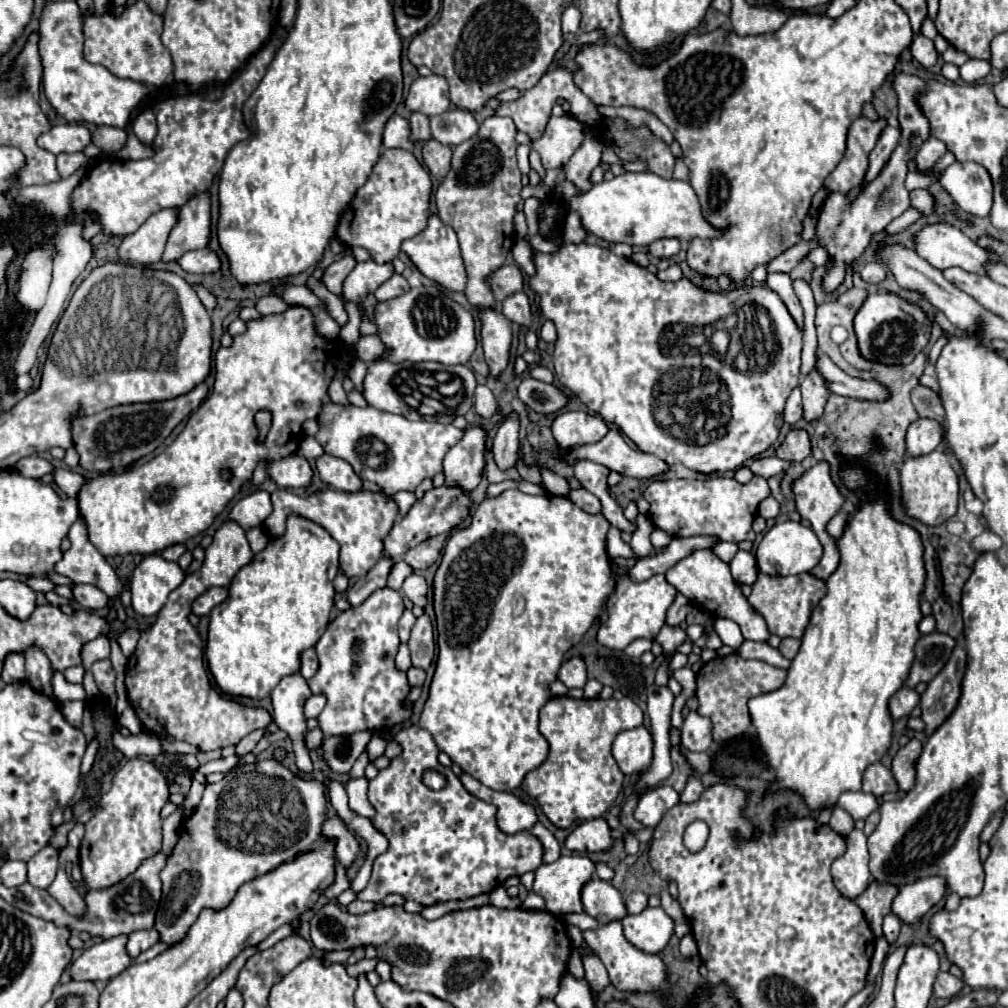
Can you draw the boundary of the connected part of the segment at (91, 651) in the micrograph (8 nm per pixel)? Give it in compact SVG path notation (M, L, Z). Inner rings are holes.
M96 637L96 641L90 641L88 645L84 645L84 653L82 653L84 667L92 667L94 661L98 659L108 659L110 657L110 641L108 637Z

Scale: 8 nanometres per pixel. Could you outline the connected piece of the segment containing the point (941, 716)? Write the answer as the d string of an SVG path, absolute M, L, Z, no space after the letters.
M956 645L944 669L928 683L928 689L920 699L926 735L932 735L934 729L942 725L956 707L956 701L960 697L960 677L964 673L964 667L966 667L966 649L962 645Z

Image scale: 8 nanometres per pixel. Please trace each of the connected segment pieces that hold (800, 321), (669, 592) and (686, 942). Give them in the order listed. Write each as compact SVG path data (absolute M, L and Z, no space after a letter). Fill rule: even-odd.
M770 273L768 279L766 279L766 285L780 295L782 303L786 305L786 309L790 311L792 319L796 321L796 325L800 327L800 331L804 331L804 311L802 311L802 305L792 289L792 279L786 275L786 273Z
M612 563L612 567L614 567L614 573L620 571L620 579L614 595L608 599L608 605L606 605L608 621L600 625L598 641L608 649L626 649L634 639L640 639L640 637L654 639L658 631L664 627L666 611L676 599L678 591L672 585L668 585L664 575L652 575L648 581L634 583L628 577L622 577L622 569L618 569L618 565Z
M690 933L680 941L680 953L682 953L684 957L696 957L696 955L698 955L696 941L694 941L694 937L692 937Z

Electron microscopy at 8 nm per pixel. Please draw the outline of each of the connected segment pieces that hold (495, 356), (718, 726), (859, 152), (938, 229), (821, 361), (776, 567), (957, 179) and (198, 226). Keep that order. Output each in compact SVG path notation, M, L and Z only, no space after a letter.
M486 309L478 313L482 319L484 357L490 367L490 375L498 379L506 371L510 359L510 345L512 345L510 321L502 315L500 309Z
M732 653L728 657L716 657L702 665L698 671L698 715L704 715L712 721L712 739L718 745L724 745L726 741L746 733L752 725L750 711L748 711L748 699L756 697L764 691L774 691L784 683L786 671L772 667L758 659L742 659L738 653Z
M865 116L859 117L850 125L846 153L824 181L828 191L854 189L862 185L868 171L868 155L886 126L887 120L884 117L881 126L879 121L872 121Z
M940 223L940 225L926 225L918 235L916 235L916 253L926 259L932 267L944 271L950 267L960 267L968 273L978 273L986 275L986 267L1000 263L1000 255L996 251L980 247L974 239L964 235L960 229L952 227L950 223Z
M820 353L816 355L816 369L826 379L826 387L830 393L848 395L856 399L870 399L870 401L872 399L884 401L884 397L888 397L888 391L882 385L878 385L876 381L862 381L846 375L842 369L832 365L832 359L826 355Z
M784 521L784 523L776 523L772 529L766 531L764 539L760 541L758 549L758 569L764 575L776 577L776 575L798 575L798 573L808 573L812 571L822 557L822 545L816 537L816 533L800 523L794 521Z
M954 163L942 171L942 187L952 195L958 207L974 217L988 217L992 209L992 179L978 163Z
M196 193L180 207L180 219L170 233L164 261L178 261L186 251L204 249L210 243L210 193Z

